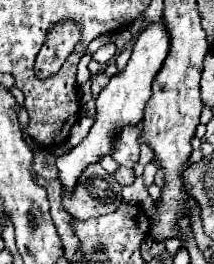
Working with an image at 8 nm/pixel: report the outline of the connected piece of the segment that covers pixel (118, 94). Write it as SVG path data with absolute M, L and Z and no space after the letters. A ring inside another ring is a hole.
M161 21L159 23L153 23L153 25L147 25L139 33L139 37L137 37L137 41L133 45L133 53L131 53L131 59L129 59L127 67L123 69L123 73L113 75L111 81L103 87L103 91L97 97L95 125L91 127L91 131L85 137L85 141L81 145L77 145L73 151L69 151L65 155L55 155L51 147L41 147L39 143L35 143L30 138L31 143L29 143L29 147L33 151L45 151L45 153L53 155L53 159L57 163L57 169L59 169L59 181L61 181L63 187L73 189L73 185L77 183L77 177L81 175L81 171L85 169L85 165L95 163L101 155L109 155L111 153L113 143L115 143L115 137L121 131L121 127L141 123L145 103L151 97L153 77L161 69L161 65L163 65L163 61L167 57L167 49L169 49L169 35L167 35L167 31L165 31L165 27L163 27Z

